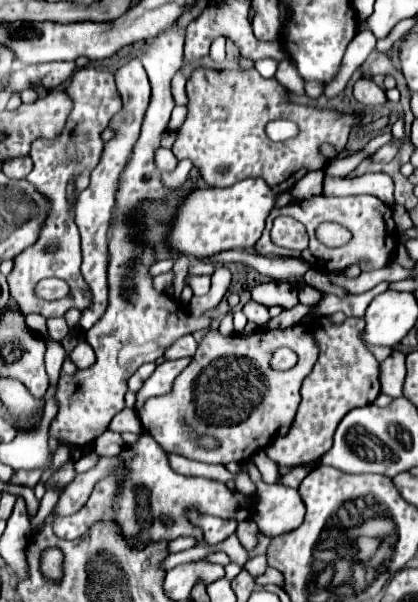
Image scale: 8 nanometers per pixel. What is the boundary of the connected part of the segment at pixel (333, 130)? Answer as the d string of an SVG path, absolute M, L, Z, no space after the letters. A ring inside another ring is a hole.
M196 70L186 84L186 92L188 92L188 116L186 116L186 122L182 124L180 132L178 132L178 138L172 146L172 152L178 160L190 158L194 162L194 166L200 170L204 182L208 186L218 186L218 188L232 186L244 178L262 178L274 190L288 192L310 170L324 168L324 160L318 152L320 144L328 142L338 152L344 150L346 140L350 136L350 128L356 122L356 118L352 118L352 116L342 116L342 114L332 112L329 109L290 104L286 90L274 78L270 78L270 80L262 78L256 70L244 70L244 72ZM280 118L297 122L300 126L300 134L296 138L286 140L286 142L270 142L270 138L265 133L265 126L270 121Z

